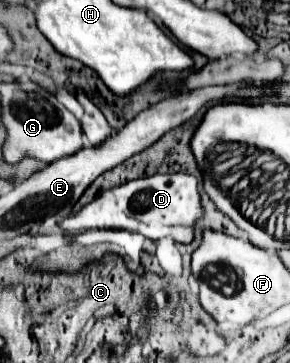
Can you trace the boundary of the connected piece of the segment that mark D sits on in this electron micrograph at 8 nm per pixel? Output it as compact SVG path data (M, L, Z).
M186 173L152 175L122 183L110 191L104 191L96 201L88 203L78 215L64 219L62 229L128 229L142 233L150 239L172 237L184 245L194 241L194 229L198 219L204 217L204 207L198 193L198 181Z

